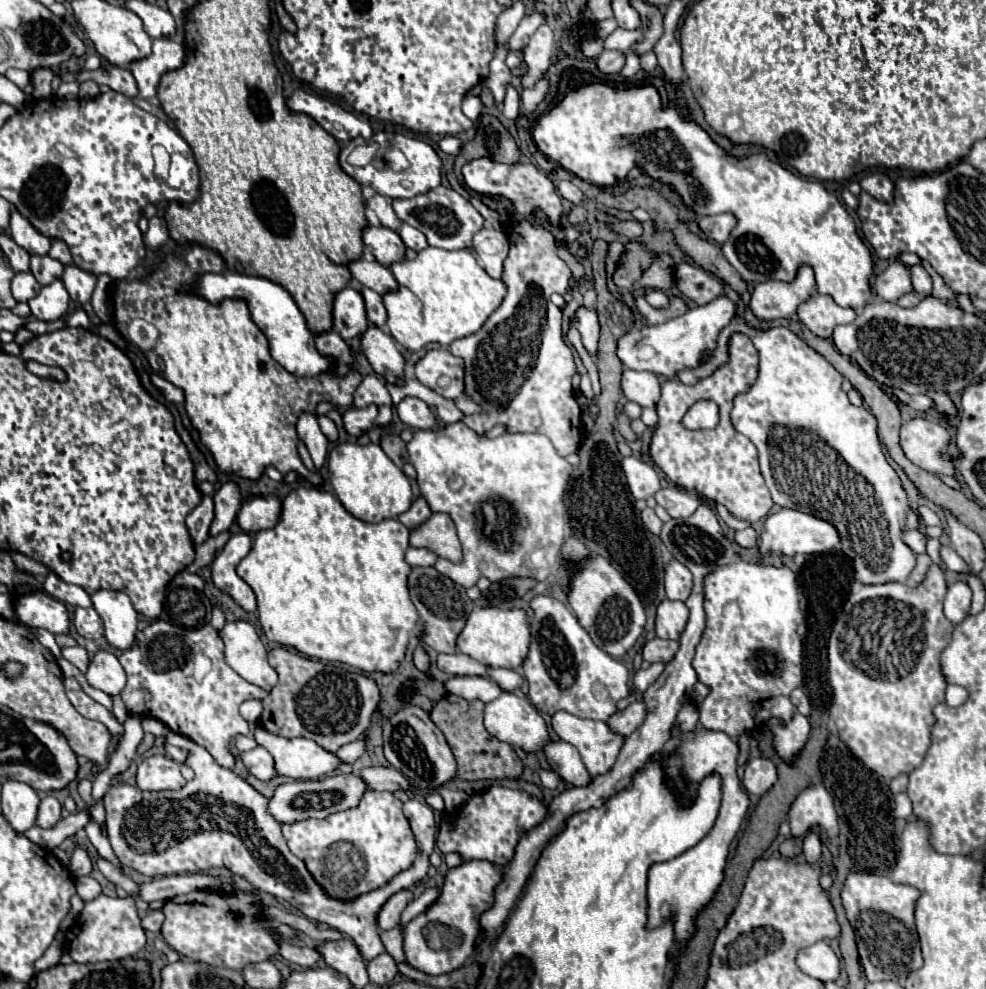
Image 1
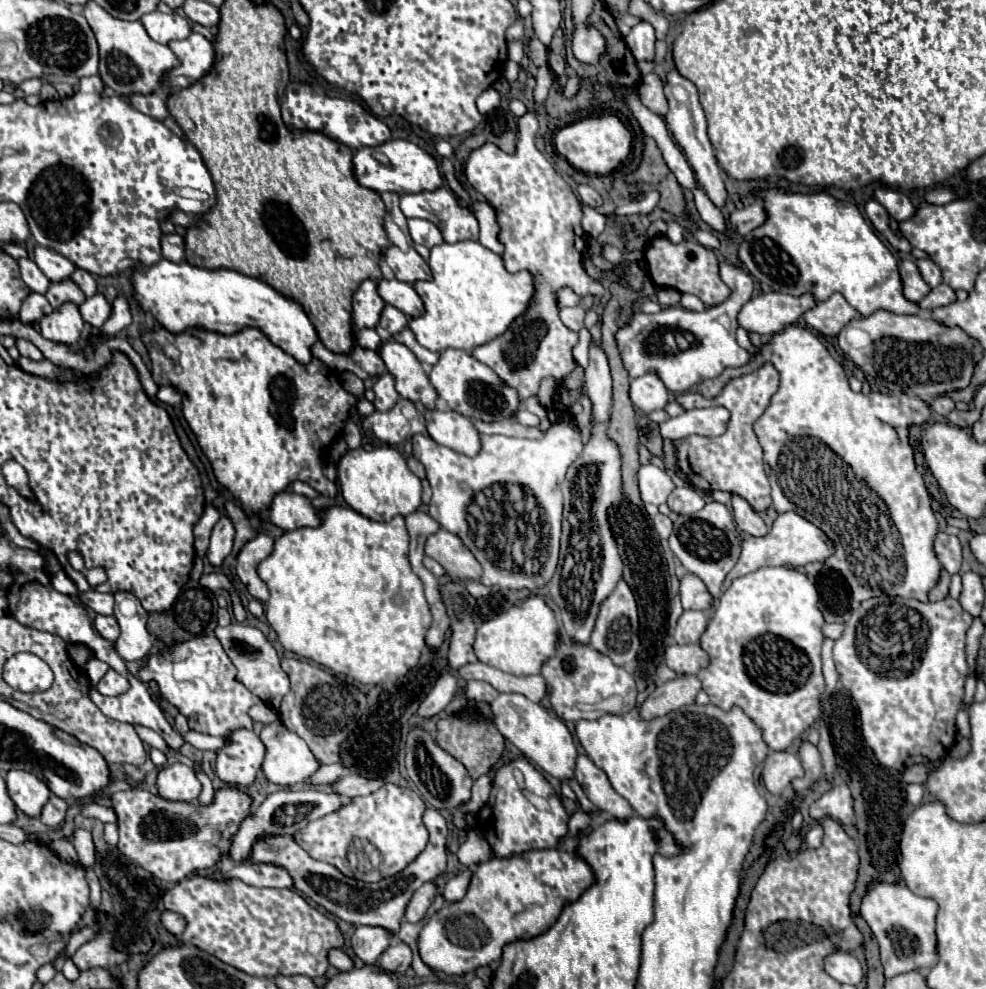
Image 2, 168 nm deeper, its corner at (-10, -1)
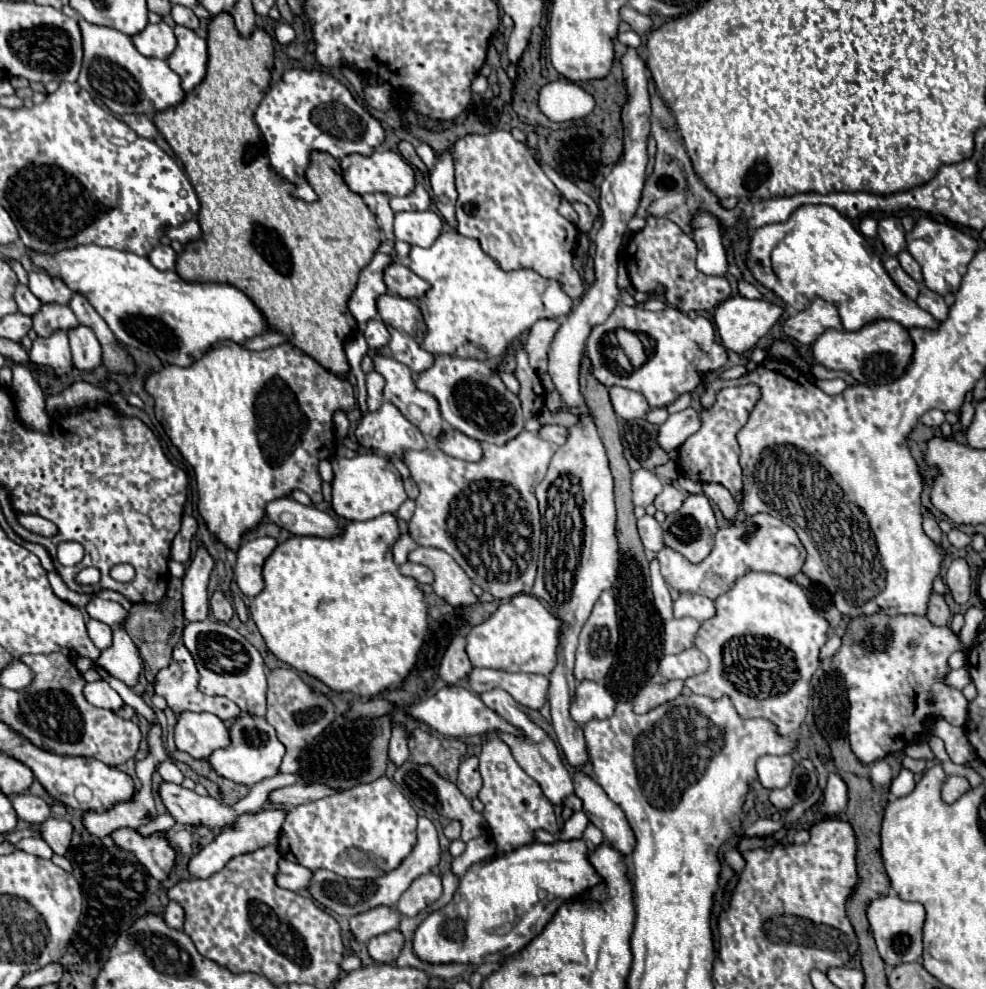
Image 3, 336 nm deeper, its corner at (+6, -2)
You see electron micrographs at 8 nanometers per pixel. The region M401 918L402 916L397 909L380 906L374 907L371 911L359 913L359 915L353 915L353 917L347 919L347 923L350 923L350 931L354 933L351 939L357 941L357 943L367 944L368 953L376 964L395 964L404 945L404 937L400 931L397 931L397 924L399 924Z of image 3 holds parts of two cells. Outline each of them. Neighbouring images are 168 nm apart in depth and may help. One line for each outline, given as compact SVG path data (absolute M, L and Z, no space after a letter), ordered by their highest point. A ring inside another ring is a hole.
M374 907L371 911L353 915L347 919L350 931L354 933L351 939L357 943L367 944L373 937L397 930L402 916L397 909L392 907Z
M394 930L373 937L367 943L367 950L376 964L395 964L403 945L403 935L401 935L400 931Z

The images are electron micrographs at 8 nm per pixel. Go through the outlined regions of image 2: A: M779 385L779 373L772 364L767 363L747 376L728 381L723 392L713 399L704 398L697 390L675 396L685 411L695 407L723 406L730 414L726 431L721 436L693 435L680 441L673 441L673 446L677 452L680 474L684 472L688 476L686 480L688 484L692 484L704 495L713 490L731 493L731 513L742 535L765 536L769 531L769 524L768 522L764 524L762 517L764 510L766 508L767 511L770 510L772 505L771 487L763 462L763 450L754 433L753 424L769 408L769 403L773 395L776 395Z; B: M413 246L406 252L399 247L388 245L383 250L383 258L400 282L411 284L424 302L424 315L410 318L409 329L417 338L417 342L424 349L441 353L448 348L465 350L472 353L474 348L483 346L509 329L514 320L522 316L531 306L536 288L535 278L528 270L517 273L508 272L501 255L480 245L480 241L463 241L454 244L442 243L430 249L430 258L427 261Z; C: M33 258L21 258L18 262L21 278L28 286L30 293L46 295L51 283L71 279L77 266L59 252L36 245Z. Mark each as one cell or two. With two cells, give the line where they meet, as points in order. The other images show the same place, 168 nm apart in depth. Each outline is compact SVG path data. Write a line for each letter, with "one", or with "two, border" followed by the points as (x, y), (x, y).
A: two, border (731, 494), (735, 493), (743, 497), (762, 514)
B: two, border (427, 261), (431, 277), (427, 280), (415, 281), (412, 284)
C: two, border (32, 258), (41, 271), (50, 283)

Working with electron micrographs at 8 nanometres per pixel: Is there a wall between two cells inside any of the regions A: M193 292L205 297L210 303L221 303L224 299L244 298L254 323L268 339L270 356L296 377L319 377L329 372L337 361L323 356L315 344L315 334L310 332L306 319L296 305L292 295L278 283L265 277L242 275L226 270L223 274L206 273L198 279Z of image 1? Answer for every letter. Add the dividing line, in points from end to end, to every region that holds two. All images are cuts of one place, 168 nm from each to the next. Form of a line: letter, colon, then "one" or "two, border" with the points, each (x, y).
A: one

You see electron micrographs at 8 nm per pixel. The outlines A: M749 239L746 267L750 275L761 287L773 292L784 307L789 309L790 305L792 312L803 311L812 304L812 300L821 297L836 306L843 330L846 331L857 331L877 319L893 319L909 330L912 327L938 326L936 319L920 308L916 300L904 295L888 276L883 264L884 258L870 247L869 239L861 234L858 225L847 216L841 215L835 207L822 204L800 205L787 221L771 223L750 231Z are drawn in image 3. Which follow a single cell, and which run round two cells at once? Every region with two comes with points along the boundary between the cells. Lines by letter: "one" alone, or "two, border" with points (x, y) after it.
A: one

